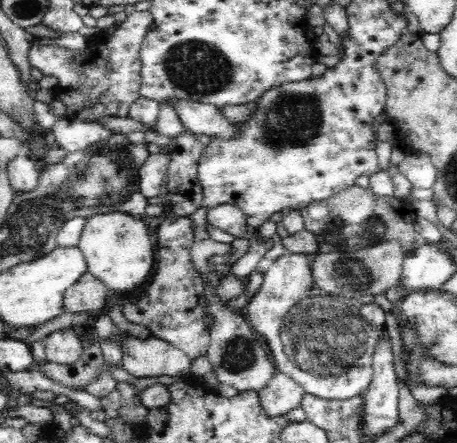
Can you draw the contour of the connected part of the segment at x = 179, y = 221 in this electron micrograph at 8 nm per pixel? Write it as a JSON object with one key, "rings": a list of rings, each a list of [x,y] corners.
{"rings":[[[165,217],[157,230],[157,271],[153,279],[137,300],[126,298],[120,302],[123,315],[133,324],[141,324],[150,330],[151,335],[162,338],[173,346],[181,349],[191,360],[203,356],[208,351],[212,327],[207,327],[205,316],[208,312],[207,300],[205,299],[205,280],[201,278],[201,272],[193,265],[191,259],[191,246],[195,240],[193,221],[189,217]]]}

